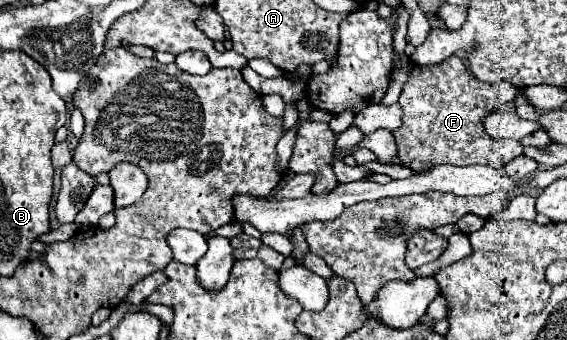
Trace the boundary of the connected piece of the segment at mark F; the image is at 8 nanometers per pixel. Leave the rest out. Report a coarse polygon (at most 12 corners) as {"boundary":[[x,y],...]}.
{"boundary":[[457,55],[415,65],[395,143],[415,173],[523,153],[481,119],[515,97]]}

